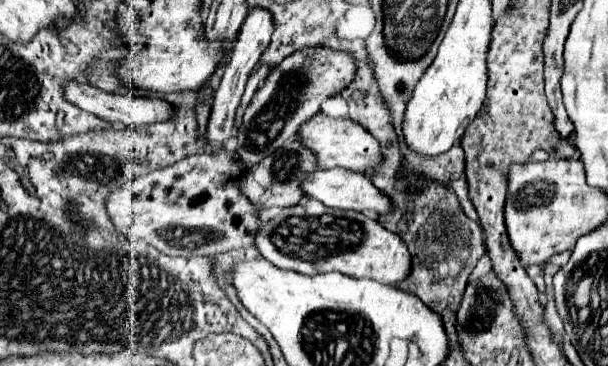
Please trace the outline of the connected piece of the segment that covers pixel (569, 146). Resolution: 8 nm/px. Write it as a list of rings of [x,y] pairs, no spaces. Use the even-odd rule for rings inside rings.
[[[568,138],[565,143],[557,144],[556,148],[556,156],[558,158],[570,158],[575,155],[578,155],[579,152],[575,148],[573,144],[573,138]]]

